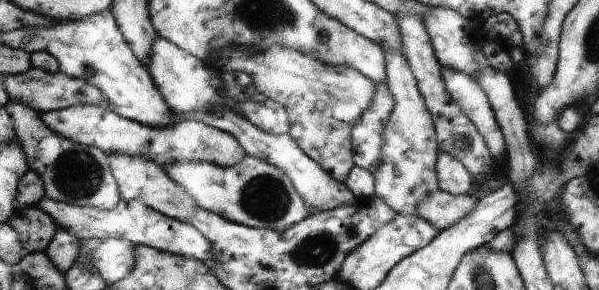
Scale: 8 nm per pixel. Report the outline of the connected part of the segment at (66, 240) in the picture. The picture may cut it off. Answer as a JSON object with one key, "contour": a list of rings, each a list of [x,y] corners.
{"contour":[[[58,229],[46,253],[55,263],[56,268],[67,272],[82,257],[82,240],[71,232]]]}

